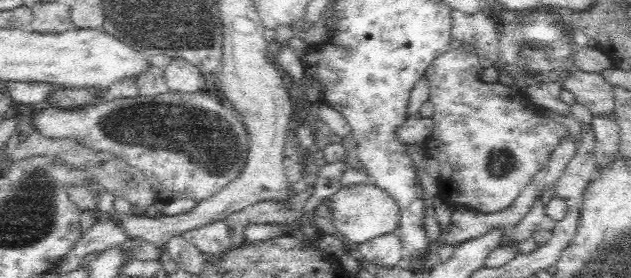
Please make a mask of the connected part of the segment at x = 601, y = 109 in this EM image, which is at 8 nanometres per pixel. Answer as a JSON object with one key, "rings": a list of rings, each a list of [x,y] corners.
{"rings":[[[566,70],[566,81],[562,88],[570,91],[574,103],[587,107],[592,117],[614,113],[614,91],[601,73],[581,70]]]}

